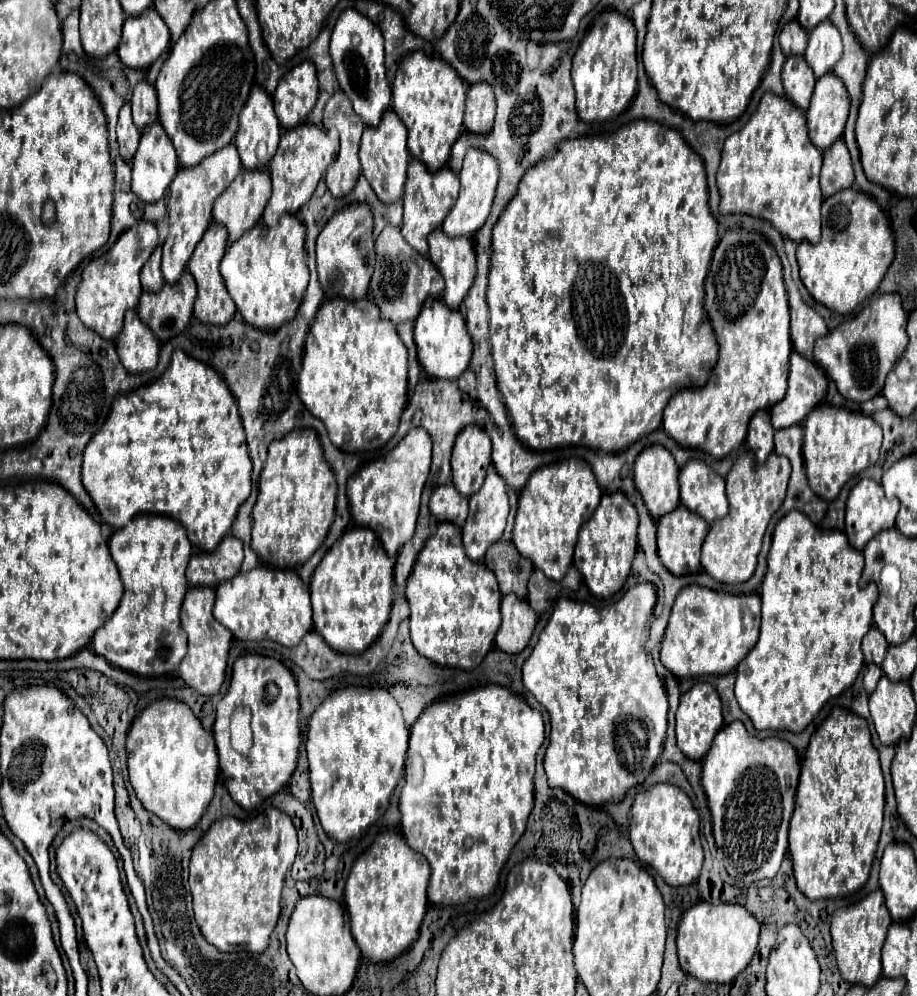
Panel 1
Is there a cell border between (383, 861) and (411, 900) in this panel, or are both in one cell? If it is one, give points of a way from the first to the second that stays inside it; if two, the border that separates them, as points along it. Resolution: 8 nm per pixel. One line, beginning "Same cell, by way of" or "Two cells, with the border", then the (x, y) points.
Same cell, by way of (401, 870)

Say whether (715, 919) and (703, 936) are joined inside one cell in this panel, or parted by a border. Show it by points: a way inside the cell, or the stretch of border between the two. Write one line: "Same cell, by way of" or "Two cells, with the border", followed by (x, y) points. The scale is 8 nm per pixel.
Same cell, by way of (709, 928)

